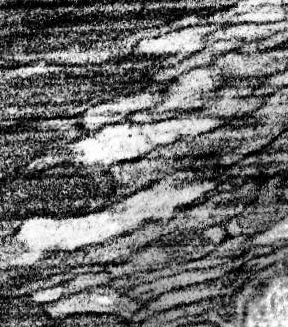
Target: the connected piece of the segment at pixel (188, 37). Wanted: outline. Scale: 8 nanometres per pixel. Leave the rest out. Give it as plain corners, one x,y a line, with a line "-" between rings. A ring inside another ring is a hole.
203,23
203,25
193,25
187,29
179,29
179,31
171,31
167,35
159,35
155,39
143,39
133,53
135,55
145,55
147,59
151,57
151,61
155,61
161,67
169,67
179,63
181,59
201,51
207,47
205,37
217,29
225,27
225,23
-
157,55
167,55
165,59
153,59

